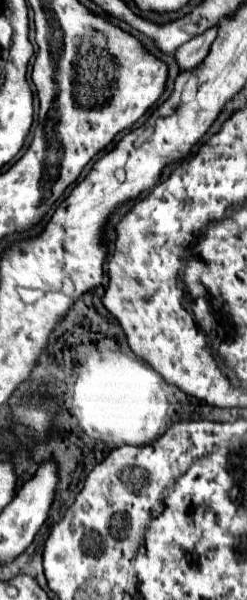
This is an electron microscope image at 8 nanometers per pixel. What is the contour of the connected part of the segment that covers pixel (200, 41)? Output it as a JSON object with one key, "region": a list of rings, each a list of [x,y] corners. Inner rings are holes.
{"region":[[[212,27],[210,31],[204,31],[200,35],[196,35],[192,41],[184,43],[178,51],[176,51],[176,59],[180,69],[192,69],[196,67],[210,51],[210,45],[214,43],[218,35],[218,27]]]}

